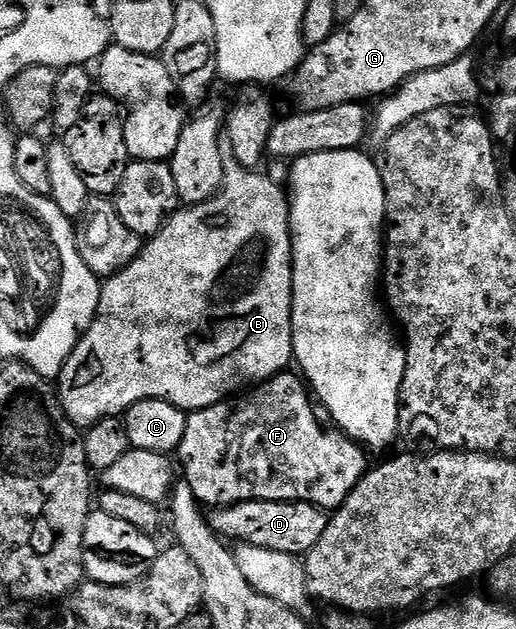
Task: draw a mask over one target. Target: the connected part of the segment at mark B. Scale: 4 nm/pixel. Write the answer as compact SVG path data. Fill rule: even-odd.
M225 134L220 138L220 150L224 162L222 189L208 202L179 207L178 211L167 220L166 225L155 236L145 241L142 253L123 272L109 277L102 284L96 314L92 317L88 330L80 338L76 350L72 350L68 362L64 362L64 370L58 374L56 381L58 400L62 403L66 417L73 424L89 426L100 422L106 416L121 417L133 404L141 400L163 400L172 402L172 406L181 408L187 413L199 412L202 408L223 403L231 395L230 391L234 391L234 394L241 393L291 367L290 364L294 360L292 330L294 257L290 255L290 201L284 188L282 192L281 186L276 181L261 176L261 171L245 168L240 166L240 162L236 162L232 154L232 142L228 142Z

